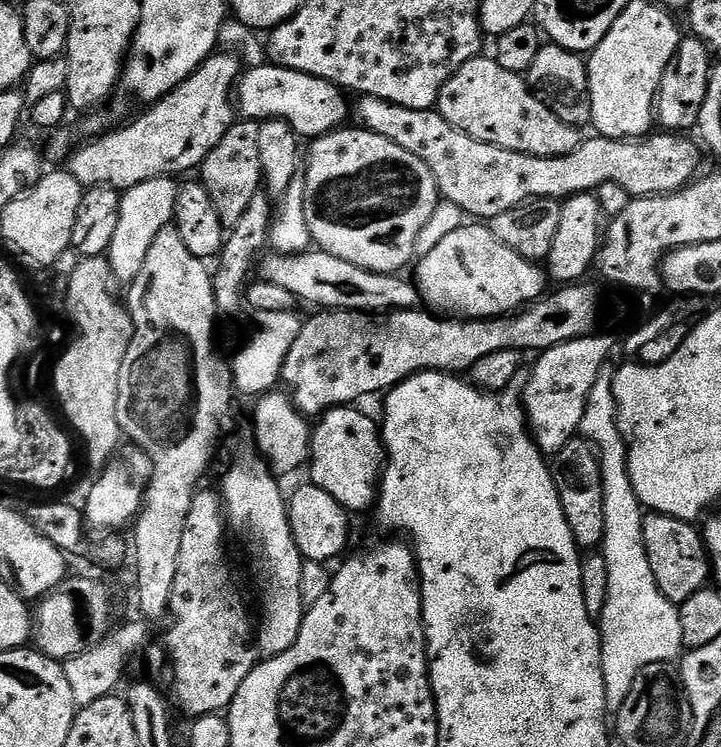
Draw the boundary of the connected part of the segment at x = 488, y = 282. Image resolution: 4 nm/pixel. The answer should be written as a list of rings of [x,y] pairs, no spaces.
[[[466,222],[454,234],[446,234],[430,254],[415,265],[414,283],[420,299],[429,309],[440,314],[451,314],[465,320],[485,320],[491,316],[507,316],[543,297],[546,272],[539,263],[523,260],[510,246],[494,238],[491,227],[480,222]]]

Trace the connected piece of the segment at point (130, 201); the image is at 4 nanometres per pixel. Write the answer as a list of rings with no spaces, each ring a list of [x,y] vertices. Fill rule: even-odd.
[[[159,176],[123,193],[120,200],[118,230],[114,233],[114,242],[106,253],[108,260],[112,262],[112,268],[116,271],[117,281],[135,281],[139,277],[150,254],[150,246],[154,246],[154,238],[158,238],[162,229],[173,223],[181,189],[181,185],[175,184],[176,182],[173,177]]]

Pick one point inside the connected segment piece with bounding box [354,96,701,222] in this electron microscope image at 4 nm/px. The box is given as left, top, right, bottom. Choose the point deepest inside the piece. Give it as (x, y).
(484, 181)

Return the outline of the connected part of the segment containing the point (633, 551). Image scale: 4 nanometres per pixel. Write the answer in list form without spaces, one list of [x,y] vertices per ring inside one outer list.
[[[606,366],[601,370],[598,382],[594,382],[586,402],[586,414],[582,414],[579,435],[592,441],[600,454],[602,466],[602,490],[606,502],[606,534],[602,554],[610,570],[610,590],[606,606],[598,618],[598,627],[606,702],[609,709],[618,710],[622,702],[626,702],[626,694],[630,694],[630,686],[643,668],[675,661],[684,648],[684,639],[677,605],[668,601],[662,590],[658,590],[654,570],[650,570],[650,558],[646,558],[642,538],[646,512],[630,482],[628,447],[616,421],[613,375],[613,369]]]

